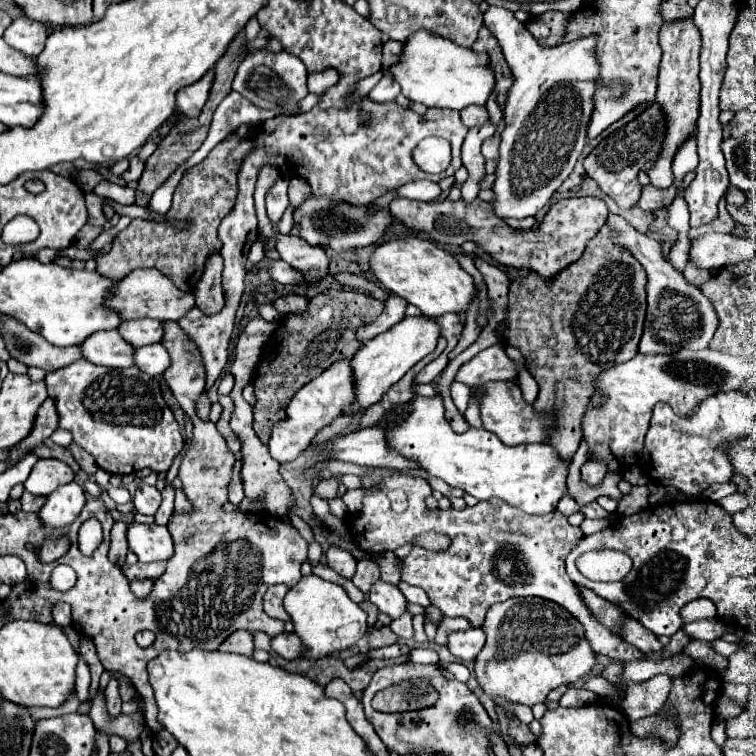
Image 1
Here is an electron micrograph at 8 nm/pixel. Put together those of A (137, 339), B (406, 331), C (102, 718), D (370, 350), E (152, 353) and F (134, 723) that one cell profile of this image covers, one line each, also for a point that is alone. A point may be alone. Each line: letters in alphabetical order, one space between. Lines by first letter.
A
B D
C F
E

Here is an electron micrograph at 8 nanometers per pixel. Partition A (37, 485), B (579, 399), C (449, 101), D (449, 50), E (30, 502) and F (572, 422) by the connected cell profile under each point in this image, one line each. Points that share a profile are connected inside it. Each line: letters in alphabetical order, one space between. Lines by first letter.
A
B F
C D
E

